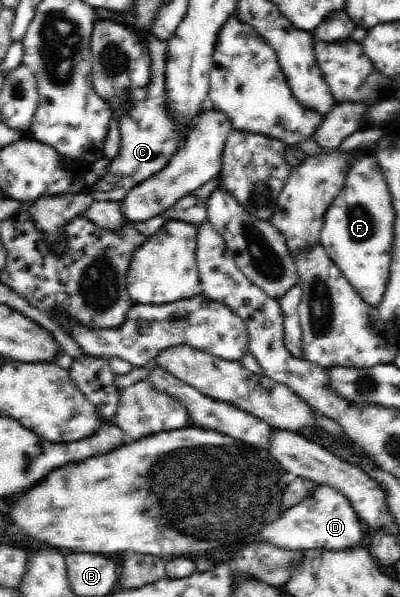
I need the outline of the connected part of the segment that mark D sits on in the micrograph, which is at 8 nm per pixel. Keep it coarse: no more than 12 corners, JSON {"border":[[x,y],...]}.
{"border":[[333,486],[264,527],[285,550],[349,550],[365,524]]}

